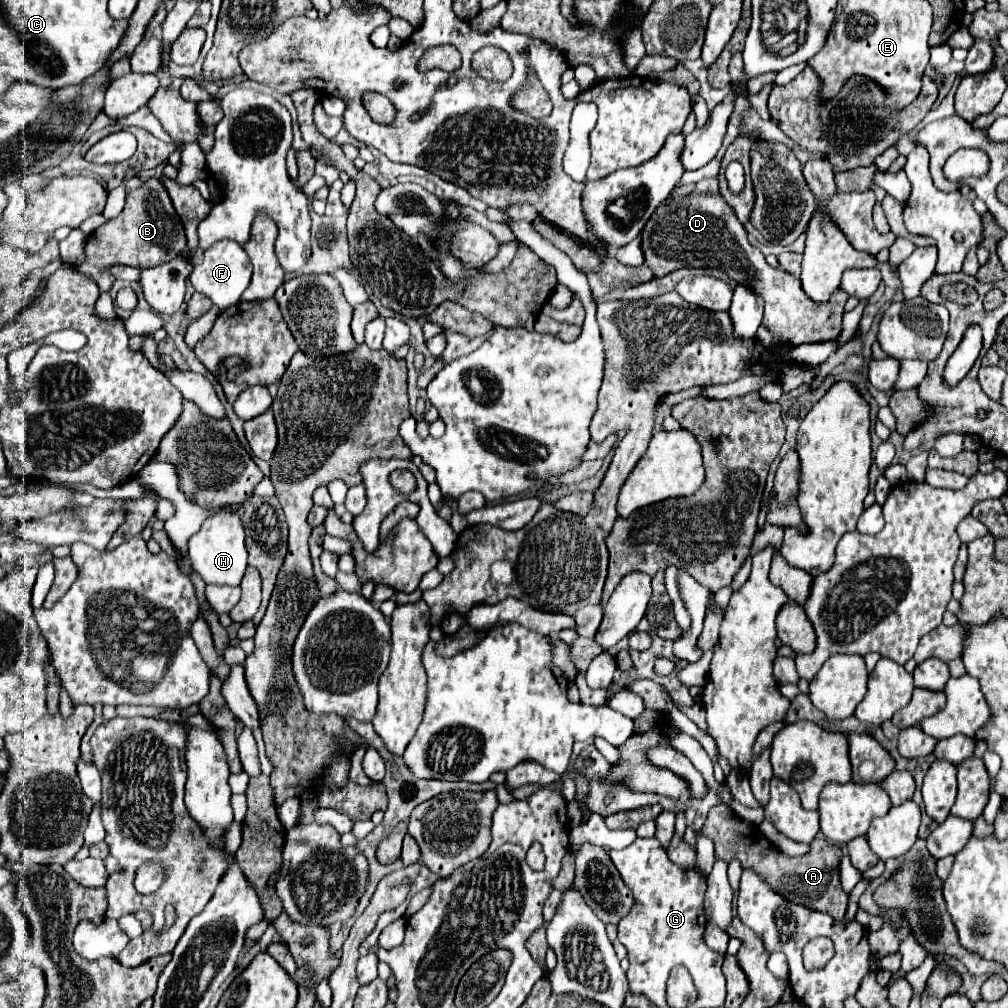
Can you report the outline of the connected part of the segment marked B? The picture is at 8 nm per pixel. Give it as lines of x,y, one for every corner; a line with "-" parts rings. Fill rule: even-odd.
150,179
142,183
142,187
134,189
126,195
126,207
116,217
98,227
94,233
90,233
86,243
86,263
80,267
82,273
90,275
94,281
98,281
100,291
108,291
114,283
114,277
104,273
110,265
130,265
130,267
154,267
158,263
164,263
186,249
186,235
182,221
174,221
178,213
172,207
172,201
162,187
158,179

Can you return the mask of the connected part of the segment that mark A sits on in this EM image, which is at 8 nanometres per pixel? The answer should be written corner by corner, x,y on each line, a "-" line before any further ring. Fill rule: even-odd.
716,805
708,813
708,819
700,831
696,831
700,837
708,837
714,841
716,847
716,859
732,861
738,859
742,863
742,869
756,871
778,895
784,899
832,915
834,919
842,919
846,915
846,903
848,897
840,885
840,859
842,851
836,845
830,845
826,839
814,839
810,843
810,851
802,857
788,857
782,851
778,851
756,825
744,821
738,817
732,809
726,805

